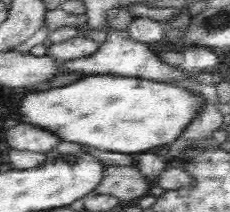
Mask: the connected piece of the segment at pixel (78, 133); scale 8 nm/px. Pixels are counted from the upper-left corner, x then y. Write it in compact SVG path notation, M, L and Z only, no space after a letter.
M87 75L76 82L45 91L33 90L19 102L16 116L20 123L31 123L51 133L61 141L87 145L106 152L130 154L158 151L168 147L184 133L186 126L201 112L201 103L187 88L170 83L153 82L121 75Z

